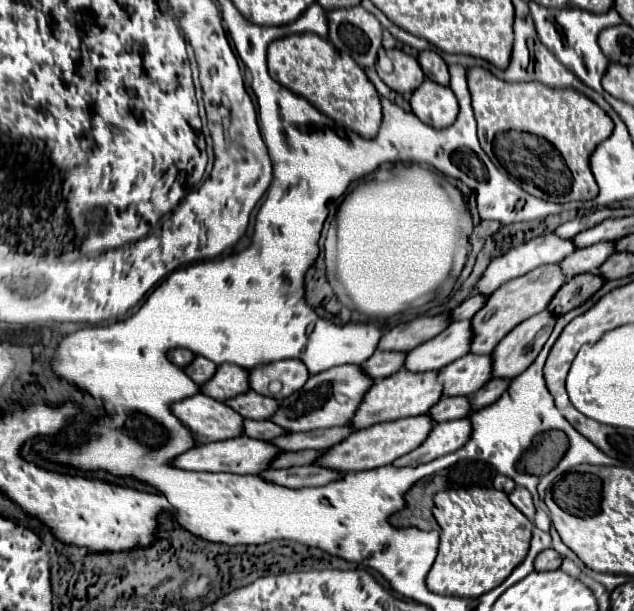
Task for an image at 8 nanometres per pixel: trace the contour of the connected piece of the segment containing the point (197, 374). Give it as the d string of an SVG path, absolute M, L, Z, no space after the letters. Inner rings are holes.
M194 357L194 361L184 367L184 373L186 373L196 385L206 383L206 381L214 375L214 371L216 371L216 365L214 365L210 359L206 359L206 357Z

